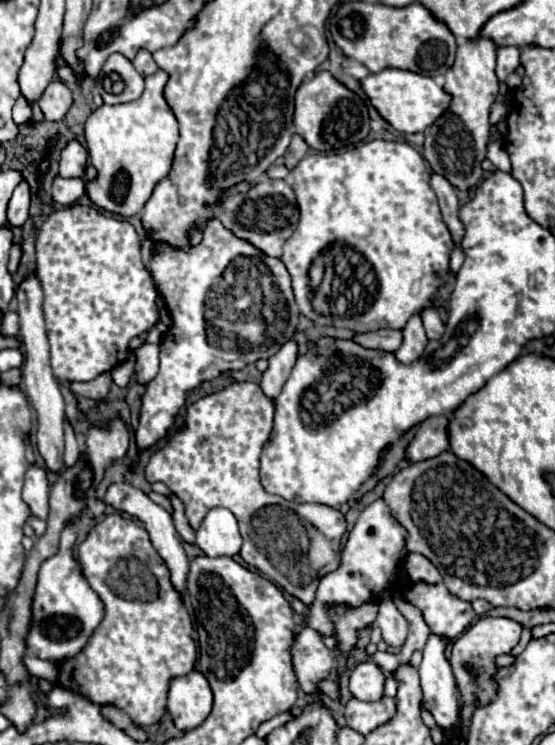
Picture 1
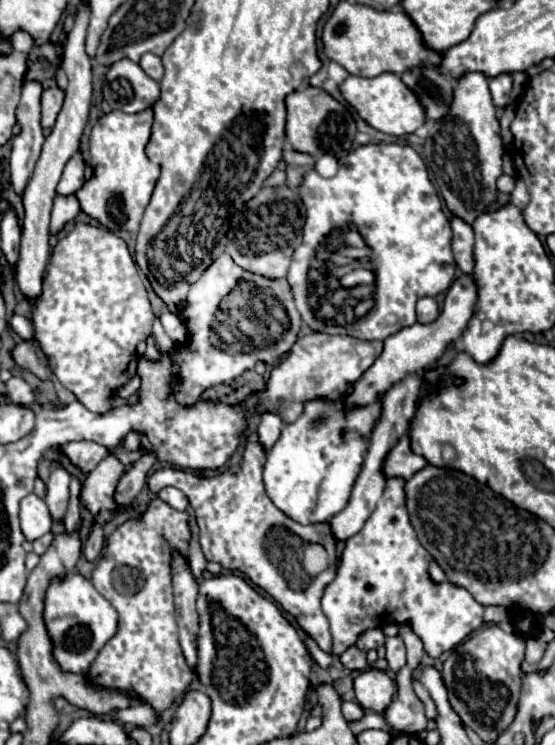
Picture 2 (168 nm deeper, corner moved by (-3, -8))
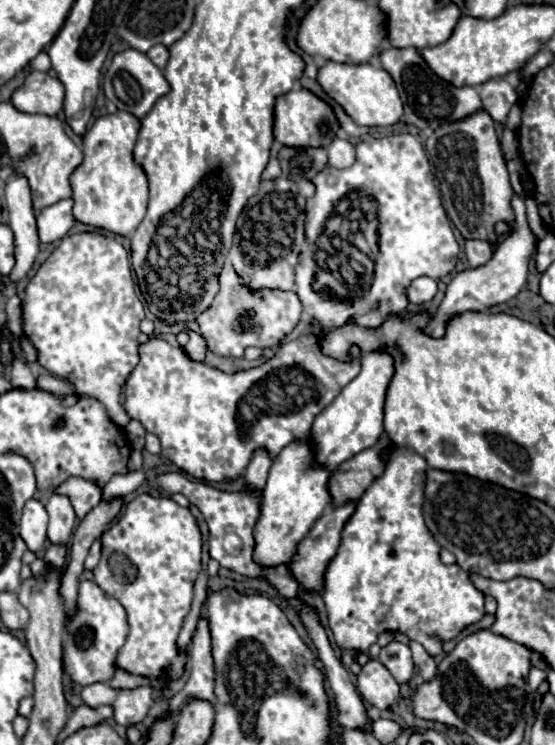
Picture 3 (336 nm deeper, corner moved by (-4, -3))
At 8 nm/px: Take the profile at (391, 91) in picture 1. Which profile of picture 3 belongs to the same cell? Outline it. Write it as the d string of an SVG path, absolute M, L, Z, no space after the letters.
M326 61L318 69L316 81L322 87L322 91L328 97L332 97L356 125L388 127L398 123L398 119L402 117L402 101L396 91L396 85L392 77L388 77L388 73L384 73L384 69L380 69L378 65L372 63L350 65L350 63Z

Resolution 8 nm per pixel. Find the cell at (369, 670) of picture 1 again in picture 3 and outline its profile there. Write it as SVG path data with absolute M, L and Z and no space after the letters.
M368 661L360 669L356 677L356 687L362 699L378 709L388 709L400 697L400 685L380 661Z

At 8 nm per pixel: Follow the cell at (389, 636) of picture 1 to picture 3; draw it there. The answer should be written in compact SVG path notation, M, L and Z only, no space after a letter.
M392 641L380 651L380 661L382 665L392 673L392 677L402 685L408 683L412 673L414 673L414 661L408 645Z

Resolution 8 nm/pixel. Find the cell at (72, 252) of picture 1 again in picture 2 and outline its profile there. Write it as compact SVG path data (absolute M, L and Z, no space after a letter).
M75 222L73 230L63 236L51 252L47 276L43 280L43 294L33 304L35 336L49 360L51 372L59 382L77 396L77 400L91 412L111 410L111 398L137 372L137 344L147 340L153 326L153 308L147 290L139 278L137 264L129 254L123 238L105 226Z

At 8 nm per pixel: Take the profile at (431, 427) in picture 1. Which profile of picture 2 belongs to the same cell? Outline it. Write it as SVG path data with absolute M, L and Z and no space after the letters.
M403 434L403 438L399 440L399 444L395 446L395 450L391 450L391 454L387 454L387 462L385 462L385 470L387 470L387 476L393 478L411 478L411 474L419 472L421 468L425 468L429 462L415 454L411 450L411 436L409 434Z

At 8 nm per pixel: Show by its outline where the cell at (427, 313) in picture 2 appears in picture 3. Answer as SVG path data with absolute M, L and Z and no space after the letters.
M416 277L410 287L408 287L408 301L410 303L416 303L416 305L422 305L426 301L430 301L434 295L436 295L436 289L438 289L438 283L436 279L432 277Z

